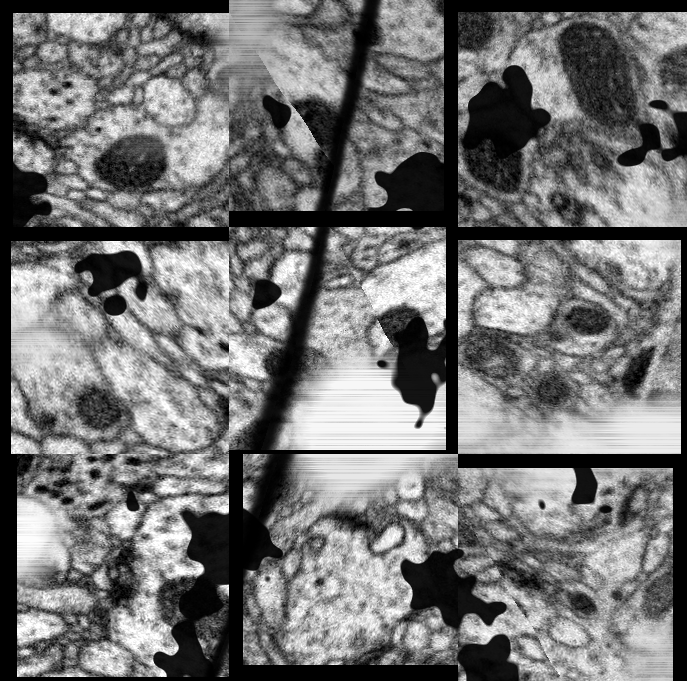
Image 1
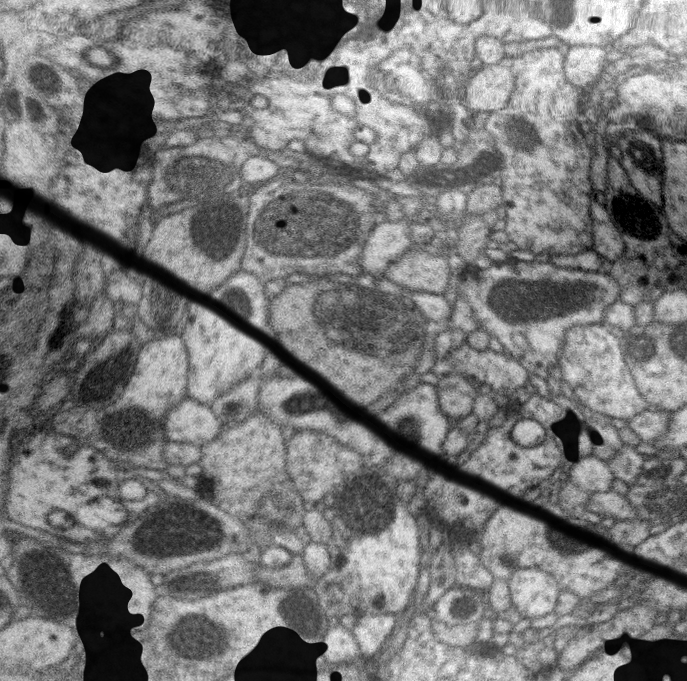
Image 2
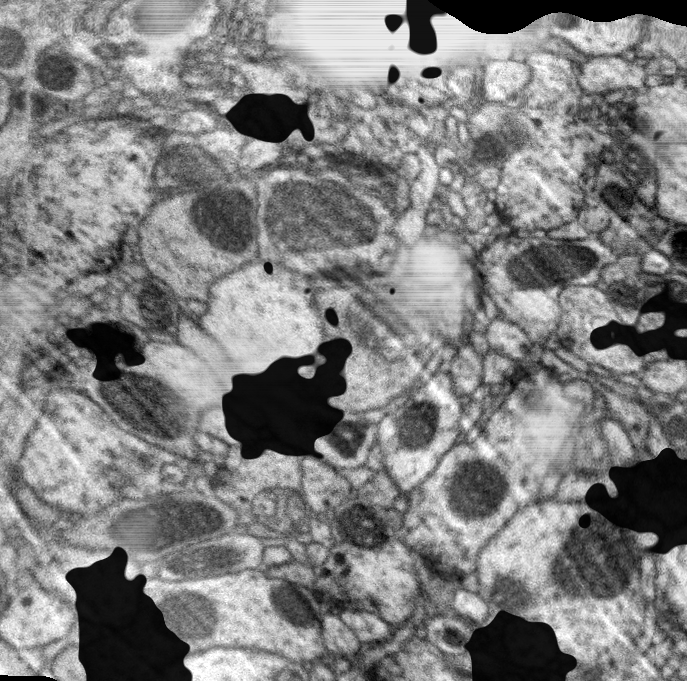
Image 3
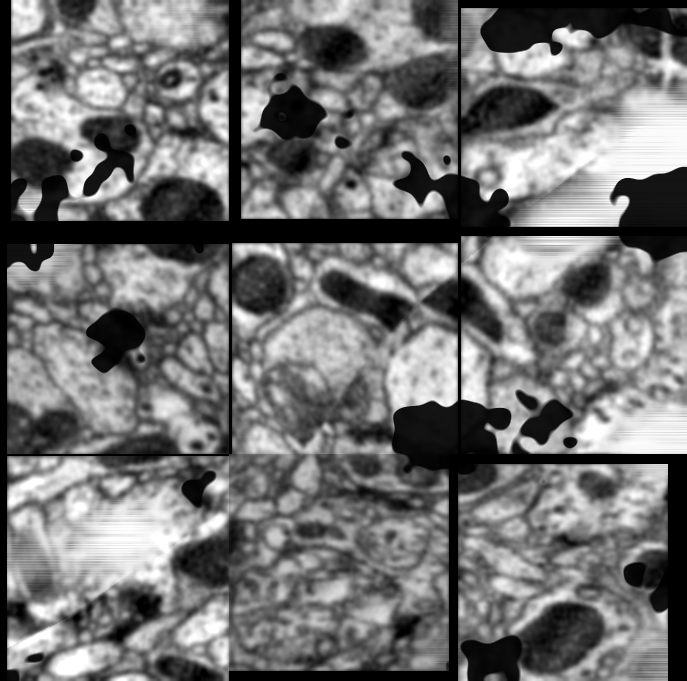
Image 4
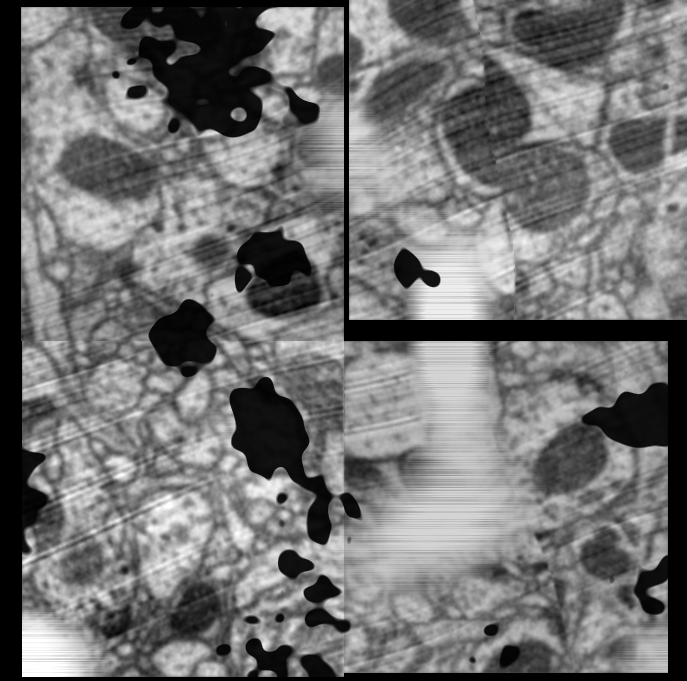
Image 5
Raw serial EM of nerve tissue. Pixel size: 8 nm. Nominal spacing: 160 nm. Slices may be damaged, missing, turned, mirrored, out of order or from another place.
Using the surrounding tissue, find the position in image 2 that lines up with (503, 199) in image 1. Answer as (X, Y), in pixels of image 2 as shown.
(167, 487)

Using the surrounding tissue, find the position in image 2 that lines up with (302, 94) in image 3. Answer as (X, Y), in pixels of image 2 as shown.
(309, 117)

